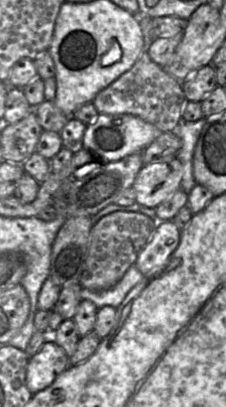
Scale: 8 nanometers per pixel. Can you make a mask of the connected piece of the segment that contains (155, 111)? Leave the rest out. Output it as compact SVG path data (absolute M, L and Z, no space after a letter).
M143 52L129 71L96 95L92 104L99 114L130 114L153 124L161 132L169 132L176 131L182 122L186 102L182 83L154 63L147 52Z

